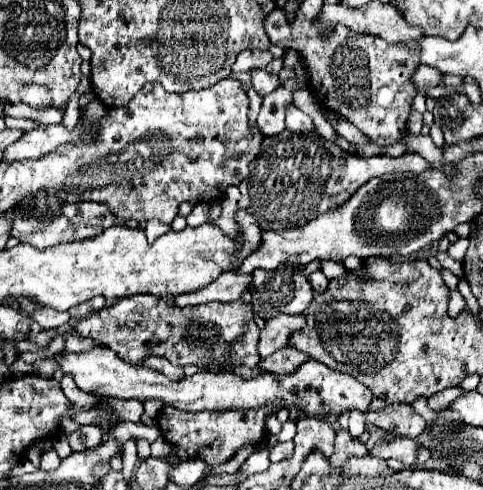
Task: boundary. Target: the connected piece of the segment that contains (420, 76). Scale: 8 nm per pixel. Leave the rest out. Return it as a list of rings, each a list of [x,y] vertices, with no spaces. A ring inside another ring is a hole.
[[[421,66],[417,68],[415,76],[413,76],[413,82],[419,90],[429,90],[433,86],[439,86],[443,82],[443,72],[439,72],[437,68],[431,68],[431,66]]]

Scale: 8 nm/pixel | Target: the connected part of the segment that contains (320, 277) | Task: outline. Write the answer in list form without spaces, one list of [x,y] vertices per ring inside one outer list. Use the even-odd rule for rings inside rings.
[[[313,272],[313,274],[309,274],[307,276],[307,280],[309,280],[309,284],[311,284],[311,288],[313,288],[313,292],[325,292],[325,288],[327,288],[327,278],[325,278],[325,274],[323,272]]]

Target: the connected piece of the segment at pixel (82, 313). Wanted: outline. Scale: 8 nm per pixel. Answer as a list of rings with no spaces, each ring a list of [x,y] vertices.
[[[97,296],[87,300],[79,305],[71,307],[68,312],[71,317],[81,319],[89,316],[92,312],[96,312],[105,307],[105,298]]]

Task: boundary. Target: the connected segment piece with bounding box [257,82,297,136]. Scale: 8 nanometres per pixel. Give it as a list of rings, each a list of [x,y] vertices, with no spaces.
[[[289,82],[285,88],[279,88],[267,96],[263,96],[261,112],[257,118],[257,126],[263,136],[275,136],[285,130],[285,104],[291,102],[291,88],[297,82]]]

